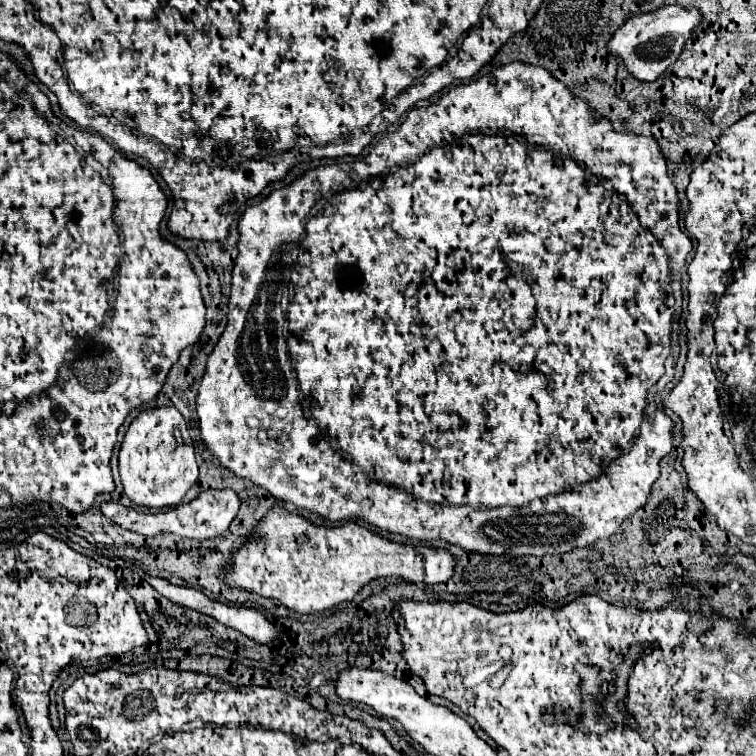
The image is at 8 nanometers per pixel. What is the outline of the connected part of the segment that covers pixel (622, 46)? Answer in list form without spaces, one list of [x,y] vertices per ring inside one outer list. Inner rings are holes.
[[[662,6],[654,12],[630,16],[606,42],[606,50],[610,56],[618,58],[634,78],[642,82],[654,82],[670,64],[676,62],[682,46],[690,38],[692,28],[698,24],[700,14],[696,8],[684,10],[680,6]]]

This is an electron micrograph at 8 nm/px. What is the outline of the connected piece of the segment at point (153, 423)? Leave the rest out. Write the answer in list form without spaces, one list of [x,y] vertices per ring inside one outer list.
[[[154,408],[140,412],[126,430],[118,452],[118,464],[124,492],[138,506],[176,506],[198,480],[198,466],[186,420],[176,408]]]

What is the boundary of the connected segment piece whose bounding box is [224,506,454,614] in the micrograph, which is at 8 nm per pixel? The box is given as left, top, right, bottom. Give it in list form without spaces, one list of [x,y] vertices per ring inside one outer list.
[[[274,506],[258,522],[252,536],[254,536],[254,540],[244,544],[236,552],[236,556],[232,560],[232,570],[228,570],[224,574],[224,582],[230,586],[242,586],[250,592],[258,592],[260,596],[266,596],[266,598],[276,598],[286,608],[290,608],[294,612],[304,612],[304,614],[322,612],[322,610],[328,610],[340,602],[348,602],[372,580],[396,576],[406,582],[438,584],[438,582],[446,582],[452,576],[452,568],[454,568],[454,558],[446,550],[434,550],[434,548],[426,548],[426,546],[418,546],[418,548],[398,546],[396,542],[384,540],[384,538],[372,534],[366,526],[360,526],[356,522],[346,522],[342,526],[314,526],[310,520],[306,520],[298,514],[286,512],[282,506]]]

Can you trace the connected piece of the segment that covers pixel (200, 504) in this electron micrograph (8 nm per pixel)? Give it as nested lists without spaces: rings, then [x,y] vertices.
[[[206,490],[206,492],[200,492],[192,502],[180,504],[180,506],[166,510],[166,512],[160,512],[160,514],[138,512],[136,508],[128,508],[128,506],[122,506],[116,502],[104,502],[102,512],[118,526],[132,530],[132,532],[138,532],[142,536],[178,534],[178,536],[194,538],[194,540],[210,540],[210,538],[216,538],[228,530],[230,522],[238,514],[238,506],[240,506],[240,498],[232,490]]]

